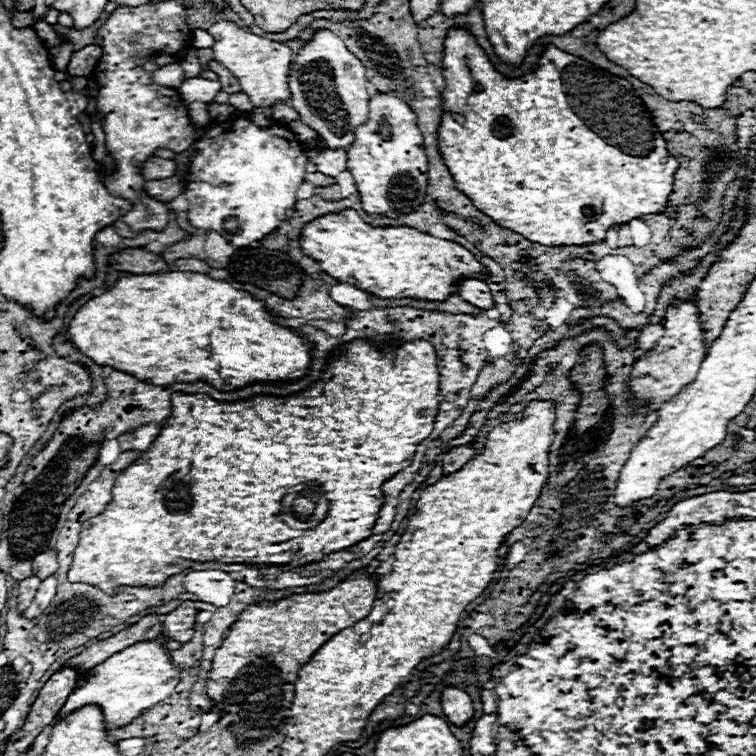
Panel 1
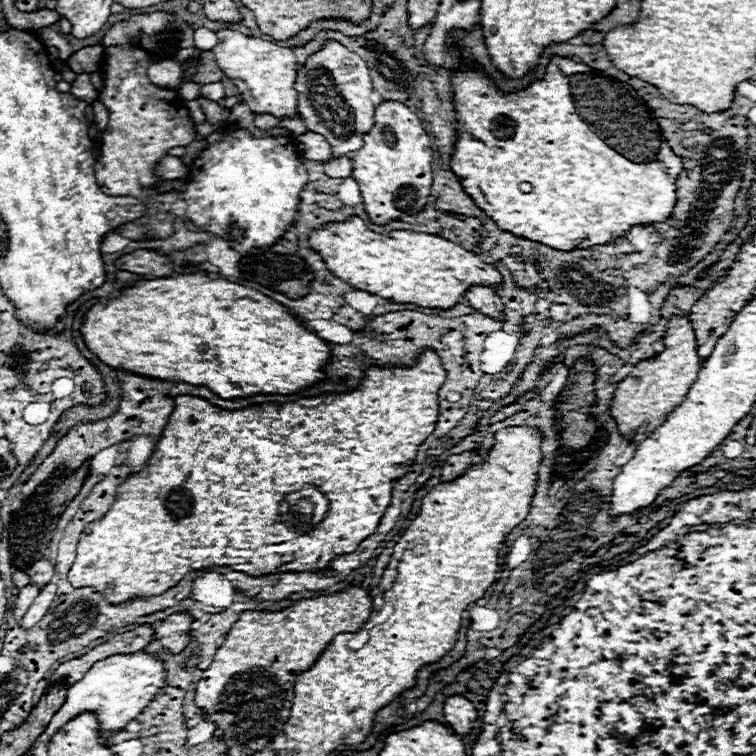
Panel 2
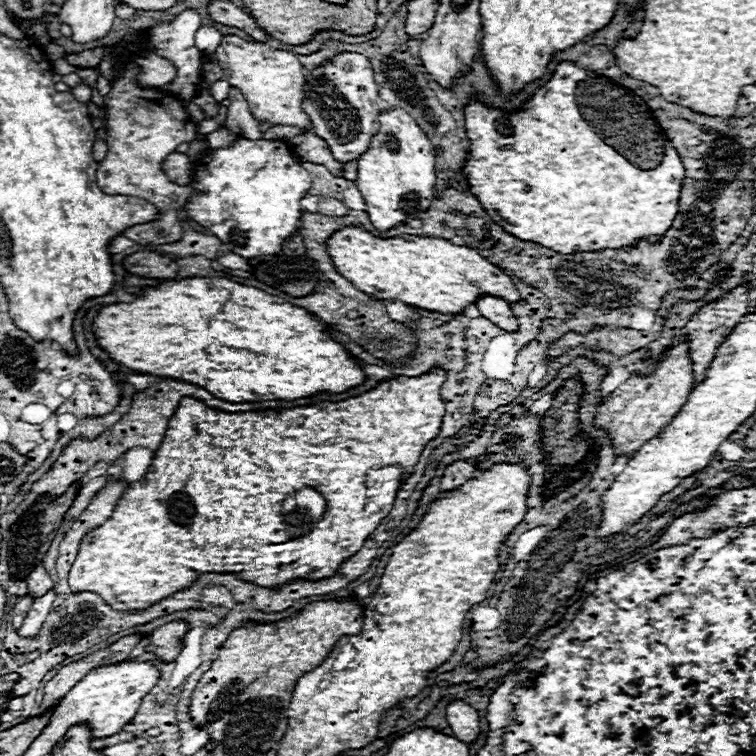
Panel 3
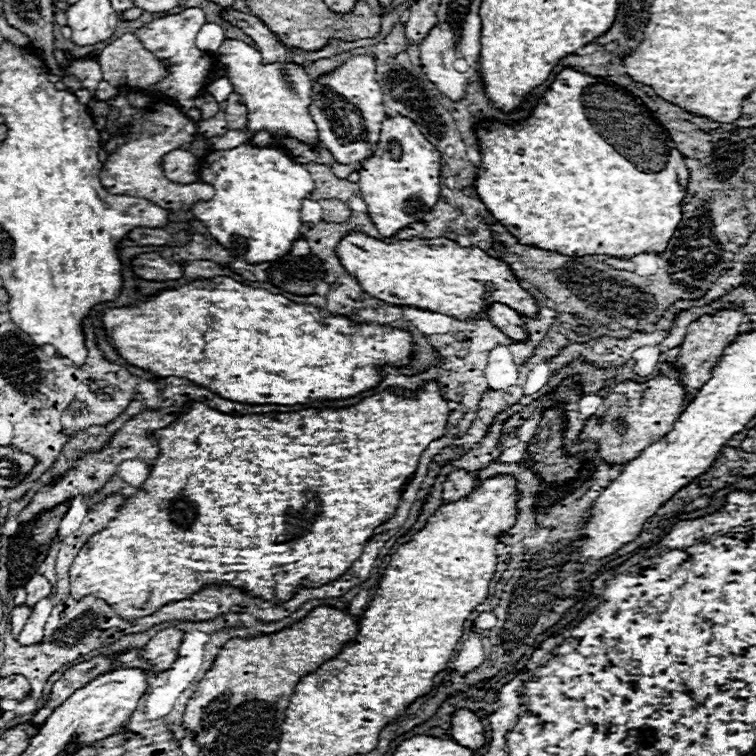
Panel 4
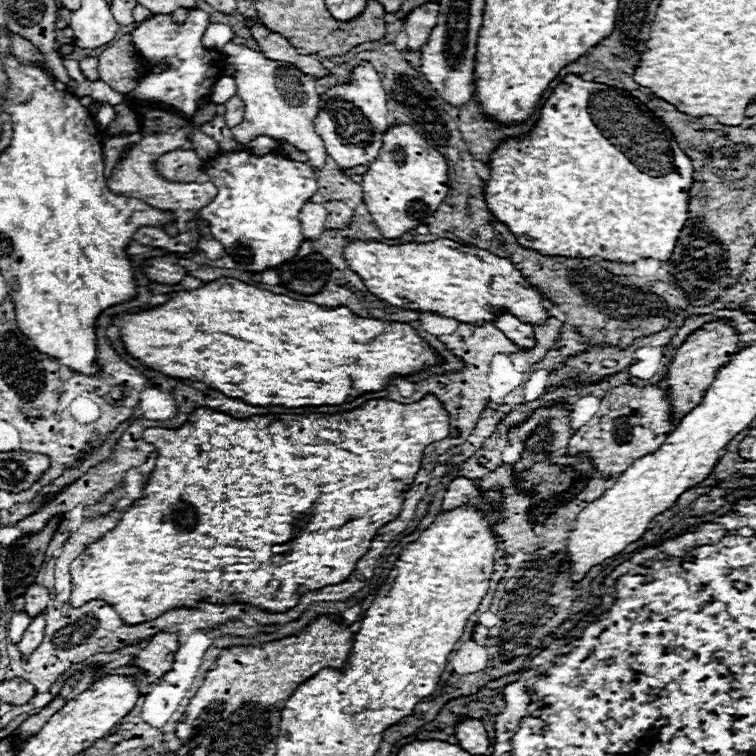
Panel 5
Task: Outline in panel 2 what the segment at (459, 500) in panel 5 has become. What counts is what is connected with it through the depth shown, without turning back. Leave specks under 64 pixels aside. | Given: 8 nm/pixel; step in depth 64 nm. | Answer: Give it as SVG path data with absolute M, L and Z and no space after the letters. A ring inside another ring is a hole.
M462 452L462 454L452 454L452 456L448 456L446 462L444 462L444 468L442 468L442 480L444 480L444 482L450 482L450 480L462 476L464 470L466 470L470 464L474 464L474 460L470 460L470 456L472 456L472 452Z

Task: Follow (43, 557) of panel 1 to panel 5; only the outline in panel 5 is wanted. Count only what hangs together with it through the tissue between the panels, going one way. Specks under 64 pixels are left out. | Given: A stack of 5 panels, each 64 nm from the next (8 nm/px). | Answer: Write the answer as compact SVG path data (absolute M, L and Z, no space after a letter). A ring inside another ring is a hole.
M32 584L32 588L28 588L26 592L26 612L34 618L38 612L42 612L50 600L50 592L48 588L44 588L42 584Z

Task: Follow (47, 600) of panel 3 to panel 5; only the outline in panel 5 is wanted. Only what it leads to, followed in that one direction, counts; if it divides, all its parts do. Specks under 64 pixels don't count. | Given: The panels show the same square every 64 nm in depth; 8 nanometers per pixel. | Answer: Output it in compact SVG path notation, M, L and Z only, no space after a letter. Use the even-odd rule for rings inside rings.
M46 610L40 612L40 616L32 618L32 622L30 622L30 626L26 628L22 640L18 642L18 648L20 648L20 652L24 654L24 658L30 656L32 650L42 644L42 638L44 638L44 622L46 622Z

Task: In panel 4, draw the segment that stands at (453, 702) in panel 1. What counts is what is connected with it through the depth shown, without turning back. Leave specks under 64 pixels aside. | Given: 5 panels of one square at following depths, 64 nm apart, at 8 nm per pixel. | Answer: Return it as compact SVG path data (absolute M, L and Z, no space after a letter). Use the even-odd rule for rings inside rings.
M458 708L452 716L450 716L450 724L452 724L452 738L470 748L470 750L478 750L484 746L484 726L480 722L480 718L468 710L468 708Z

